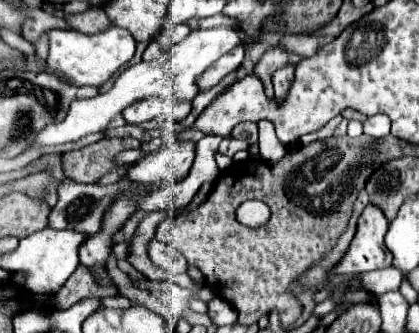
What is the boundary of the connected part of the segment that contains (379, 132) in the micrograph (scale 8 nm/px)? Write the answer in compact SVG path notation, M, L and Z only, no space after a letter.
M382 113L364 121L364 135L372 139L380 139L380 137L386 137L388 133L390 133L390 119L384 117Z

